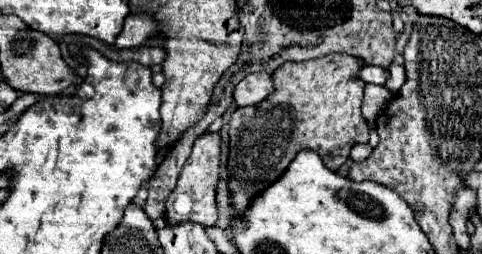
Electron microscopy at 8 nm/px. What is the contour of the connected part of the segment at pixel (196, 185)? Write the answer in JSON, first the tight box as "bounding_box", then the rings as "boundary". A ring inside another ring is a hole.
{"bounding_box":[166,133,220,227],"boundary":[[[204,133],[196,139],[196,145],[184,163],[176,189],[166,199],[166,221],[168,225],[178,225],[182,221],[192,221],[202,227],[212,227],[218,219],[216,213],[216,183],[220,173],[220,135],[218,133]]]}

